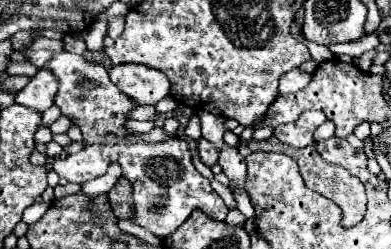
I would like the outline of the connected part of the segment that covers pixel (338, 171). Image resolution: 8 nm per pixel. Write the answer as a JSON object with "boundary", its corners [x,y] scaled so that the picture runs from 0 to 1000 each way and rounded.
{"boundary":[[[701,546],[696,554],[685,554],[685,562],[619,562],[614,554],[614,586],[609,586],[609,602],[614,594],[634,594],[634,602],[647,614],[655,606],[675,606],[675,610],[726,610],[726,618],[742,618],[742,627],[757,627],[757,643],[762,643],[762,667],[767,667],[767,699],[772,699],[772,715],[777,715],[777,739],[793,755],[793,763],[803,763],[803,771],[813,771],[813,779],[824,779],[824,787],[834,787],[834,795],[844,795],[854,819],[864,819],[870,835],[875,835],[875,884],[870,884],[870,900],[880,908],[880,916],[895,916],[895,908],[910,908],[926,876],[931,876],[931,859],[936,859],[936,763],[931,763],[931,739],[910,715],[910,707],[900,707],[890,683],[875,683],[870,667],[854,667],[854,659],[839,659],[839,651],[829,651],[824,635],[818,635],[818,618],[808,610],[808,578],[798,578],[798,586],[788,586],[788,594],[747,594],[747,586],[731,586],[731,578],[716,578]]]}

